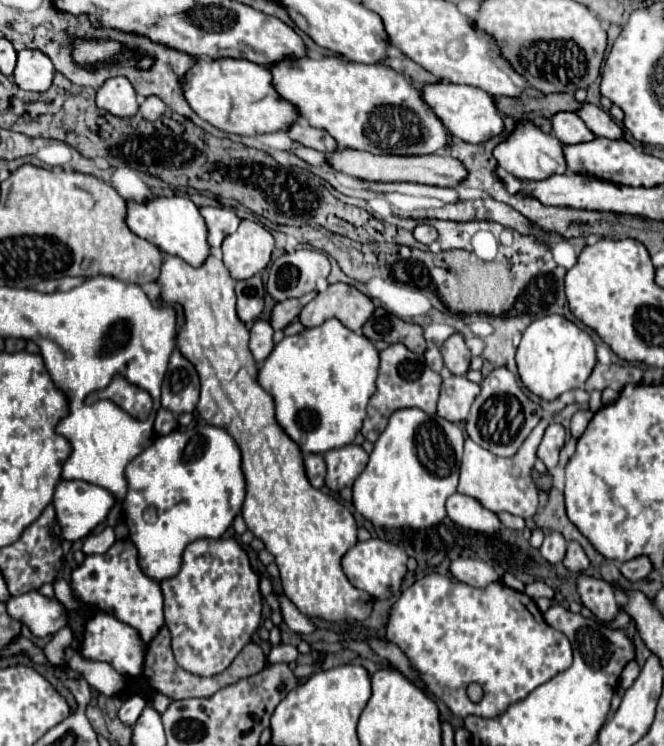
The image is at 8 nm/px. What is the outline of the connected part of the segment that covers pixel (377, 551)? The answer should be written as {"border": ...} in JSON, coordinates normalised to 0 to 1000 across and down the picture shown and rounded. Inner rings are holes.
{"border":[[[559,721],[559,724],[538,727],[535,732],[529,732],[514,753],[517,753],[520,772],[526,775],[526,780],[556,794],[562,802],[574,802],[574,804],[592,802],[595,796],[604,794],[604,780],[613,769],[613,743],[601,732],[571,724],[571,721]]]}

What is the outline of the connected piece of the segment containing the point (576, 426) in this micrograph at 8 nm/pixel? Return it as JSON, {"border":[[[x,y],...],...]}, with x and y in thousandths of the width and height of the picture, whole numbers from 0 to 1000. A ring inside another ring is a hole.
{"border":[[[872,550],[872,552],[860,560],[860,584],[863,584],[866,590],[881,579],[881,574],[884,574],[884,568],[887,568],[890,560],[893,560],[893,555],[890,555],[887,550]]]}

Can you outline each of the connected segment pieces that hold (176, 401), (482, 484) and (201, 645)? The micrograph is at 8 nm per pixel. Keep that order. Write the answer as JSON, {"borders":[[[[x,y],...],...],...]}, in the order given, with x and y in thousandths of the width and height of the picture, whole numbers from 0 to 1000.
{"borders":[[[[264,466],[245,509],[242,542],[261,555],[291,552],[300,536],[300,507],[291,488]]],[[[815,563],[806,571],[803,582],[779,603],[779,609],[773,609],[767,614],[745,611],[736,603],[715,595],[709,587],[703,587],[697,617],[694,617],[694,638],[691,638],[688,660],[721,670],[721,676],[739,686],[767,686],[767,689],[776,689],[785,694],[800,694],[809,686],[809,676],[812,676],[809,654],[800,641],[800,630],[806,622],[806,603],[815,592],[815,584],[818,584],[824,568],[827,568],[827,563]]],[[[306,721],[288,727],[276,740],[276,759],[270,769],[258,777],[245,777],[242,791],[248,802],[248,839],[258,847],[264,885],[288,903],[324,906],[336,901],[393,839],[396,802],[390,796],[390,769],[378,761],[372,740],[354,721]]]]}

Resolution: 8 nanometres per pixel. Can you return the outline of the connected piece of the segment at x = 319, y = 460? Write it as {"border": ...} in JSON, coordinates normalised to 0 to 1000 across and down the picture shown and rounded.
{"border":[[[462,609],[459,611],[459,630],[462,630],[462,641],[474,654],[486,654],[489,651],[489,635],[492,635],[492,625],[483,609]]]}

